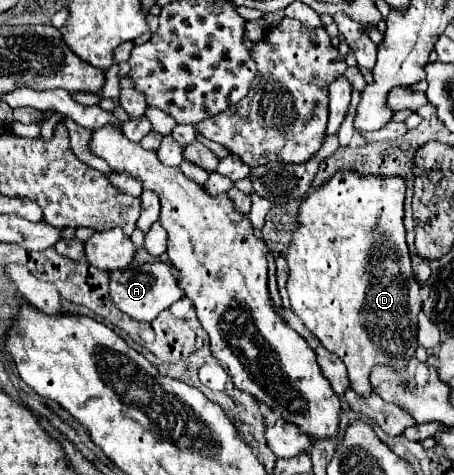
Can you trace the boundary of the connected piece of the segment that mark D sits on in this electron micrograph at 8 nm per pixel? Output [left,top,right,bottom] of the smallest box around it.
[286,172,422,396]

